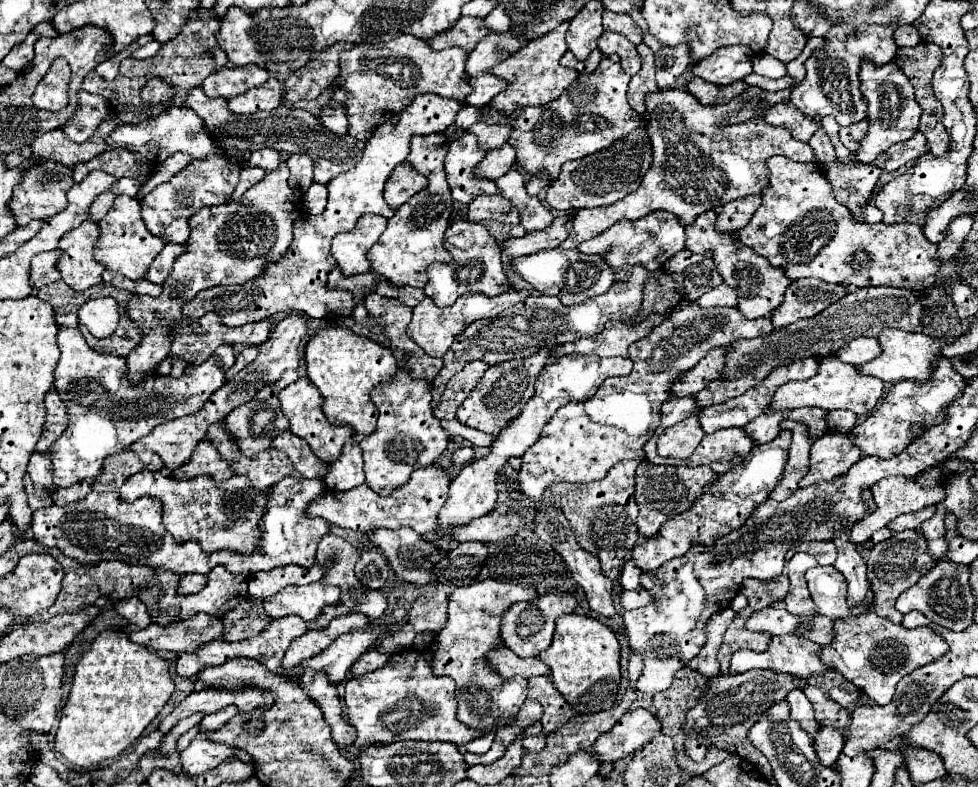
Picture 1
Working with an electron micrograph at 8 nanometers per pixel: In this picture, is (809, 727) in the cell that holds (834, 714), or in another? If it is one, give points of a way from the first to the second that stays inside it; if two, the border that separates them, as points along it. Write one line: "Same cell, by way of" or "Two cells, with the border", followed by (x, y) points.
Two cells, with the border (803, 688), (803, 692), (806, 694), (806, 697), (810, 700), (810, 703), (814, 708), (815, 718), (816, 721), (818, 721), (819, 726)

